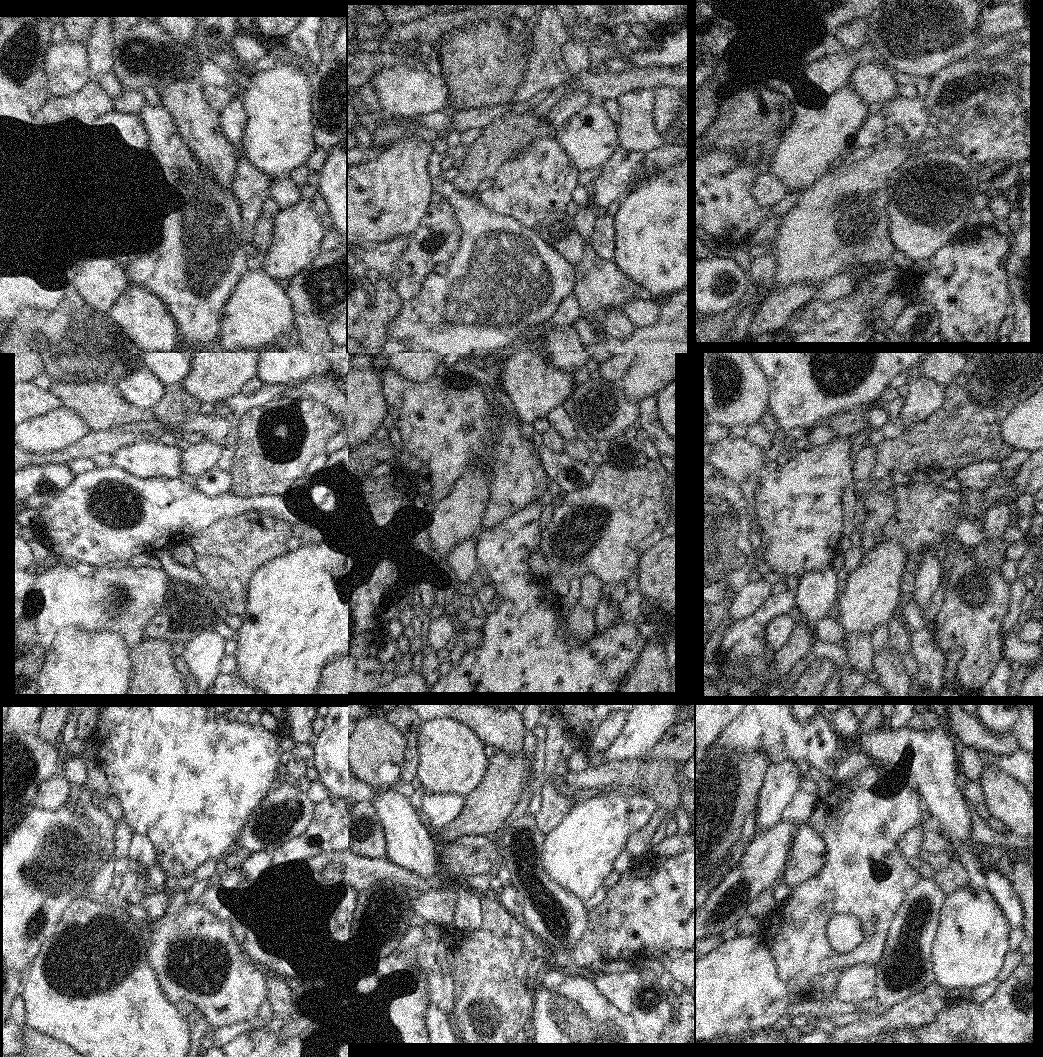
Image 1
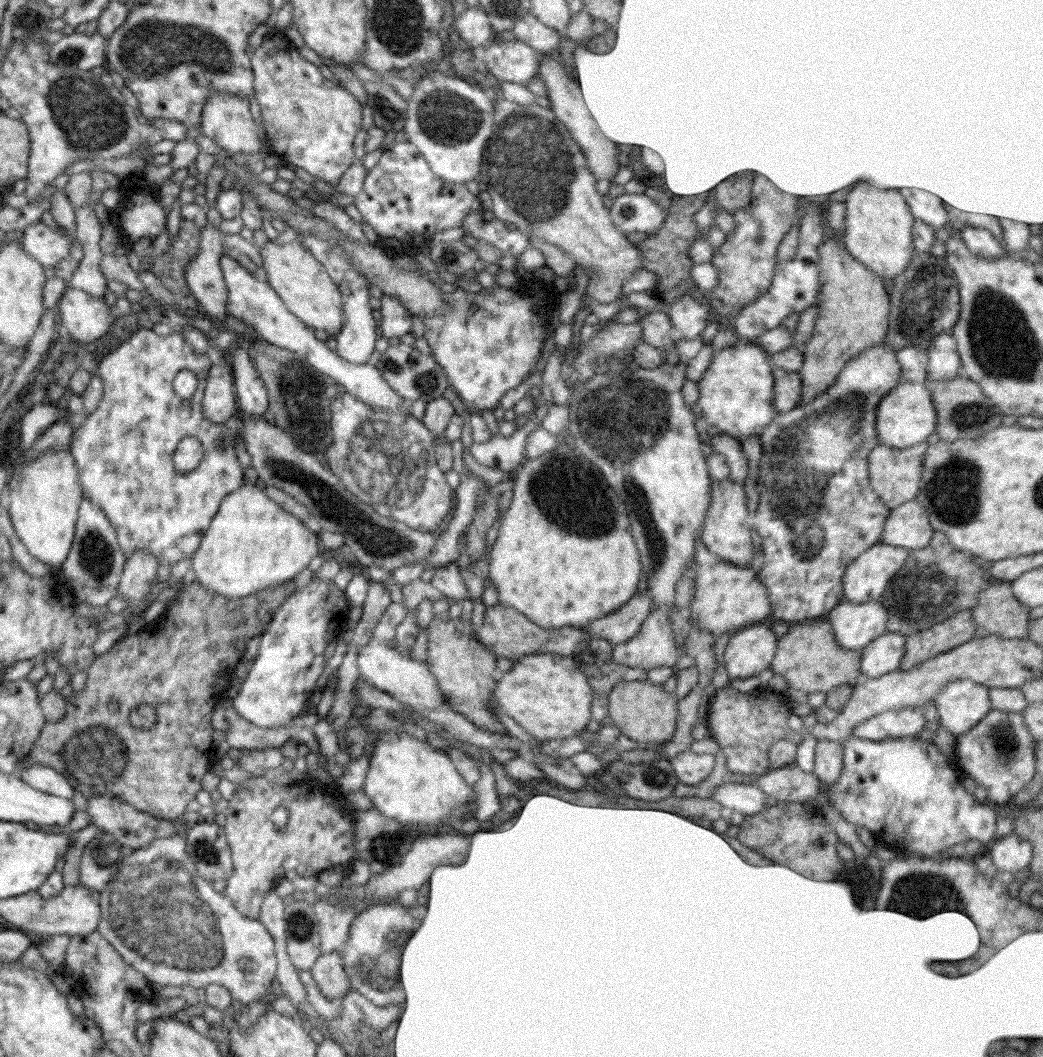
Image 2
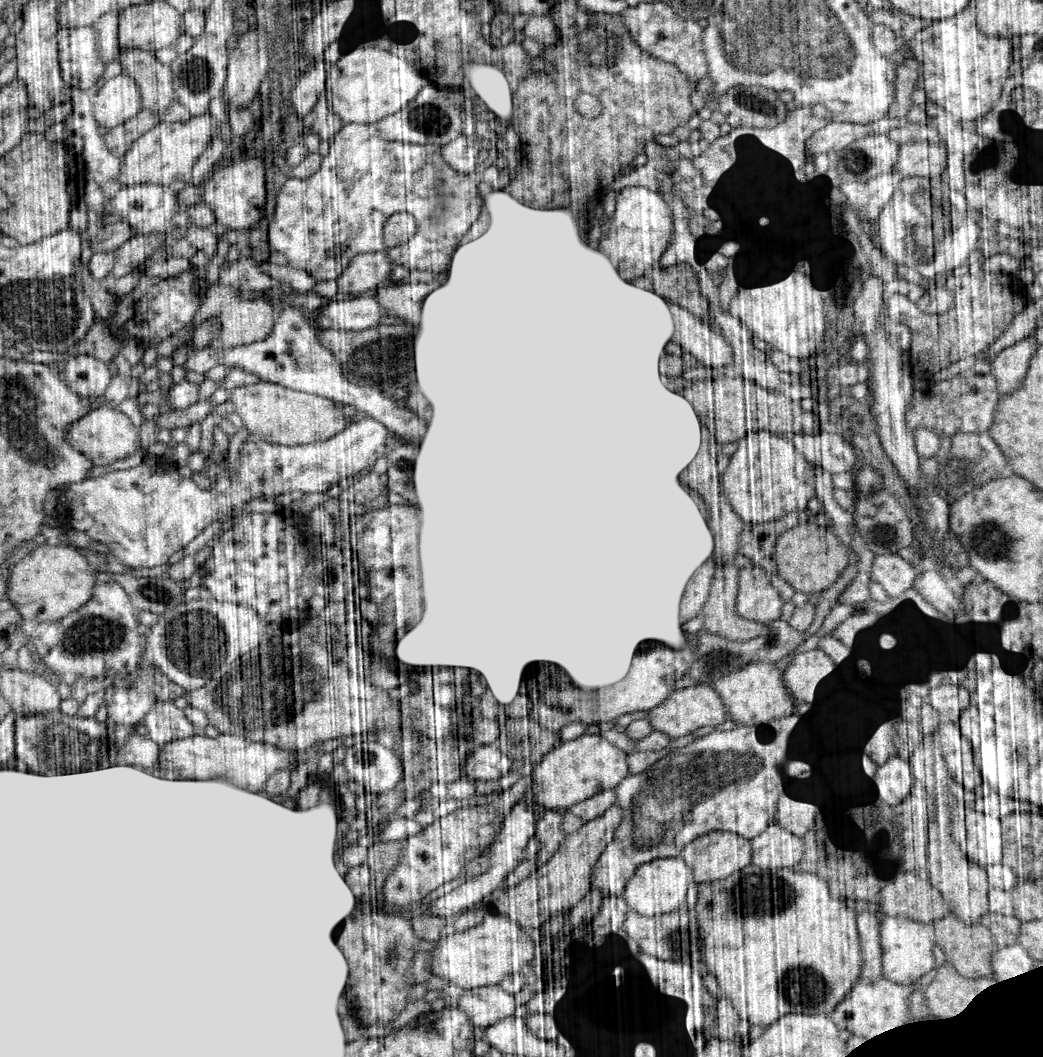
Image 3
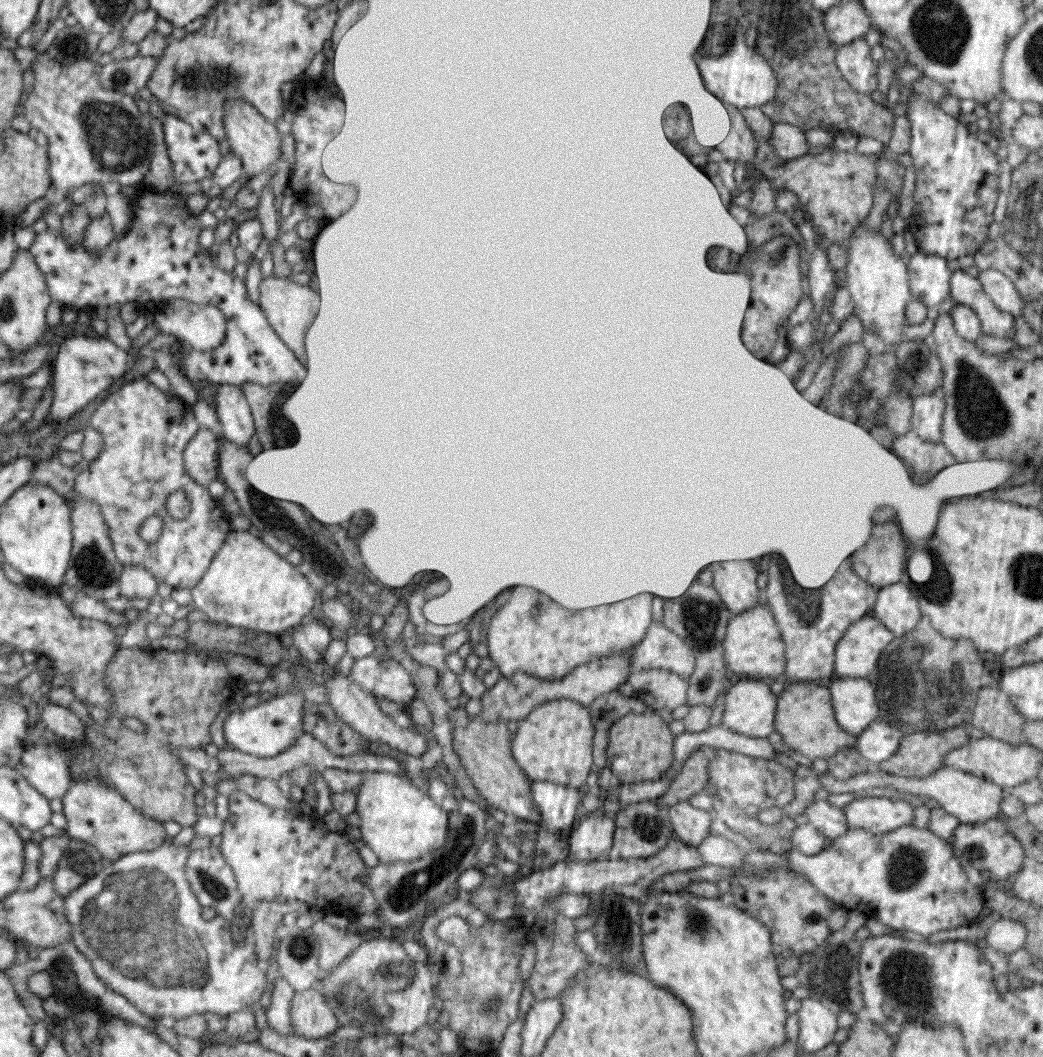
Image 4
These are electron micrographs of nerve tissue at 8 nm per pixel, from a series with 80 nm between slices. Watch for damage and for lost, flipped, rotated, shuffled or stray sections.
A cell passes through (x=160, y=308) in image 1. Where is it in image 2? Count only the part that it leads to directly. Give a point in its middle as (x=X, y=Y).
(x=865, y=579)

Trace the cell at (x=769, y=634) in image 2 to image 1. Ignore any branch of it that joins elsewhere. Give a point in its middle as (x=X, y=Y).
(x=287, y=356)

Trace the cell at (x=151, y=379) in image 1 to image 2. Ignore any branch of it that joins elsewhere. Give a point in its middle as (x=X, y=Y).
(x=884, y=655)

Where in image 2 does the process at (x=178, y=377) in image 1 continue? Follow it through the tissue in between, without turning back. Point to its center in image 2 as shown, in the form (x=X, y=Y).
(x=859, y=626)

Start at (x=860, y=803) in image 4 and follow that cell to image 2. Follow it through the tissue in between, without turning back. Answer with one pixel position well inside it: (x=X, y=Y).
(x=882, y=727)

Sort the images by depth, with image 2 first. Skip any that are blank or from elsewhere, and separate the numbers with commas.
2, 3, 4, 1

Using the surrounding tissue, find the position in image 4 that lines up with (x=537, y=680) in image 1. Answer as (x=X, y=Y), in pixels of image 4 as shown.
(x=137, y=275)

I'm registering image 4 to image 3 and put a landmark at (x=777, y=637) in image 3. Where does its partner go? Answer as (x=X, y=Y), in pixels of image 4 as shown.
(x=705, y=692)

